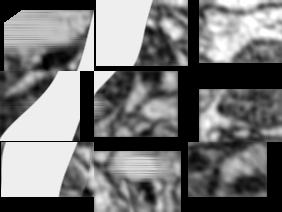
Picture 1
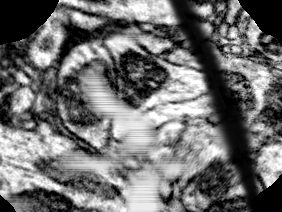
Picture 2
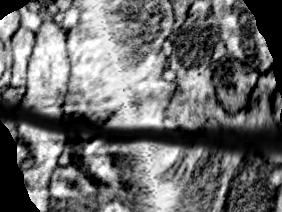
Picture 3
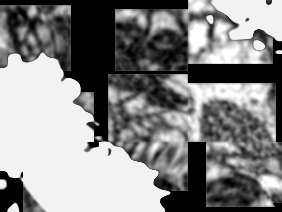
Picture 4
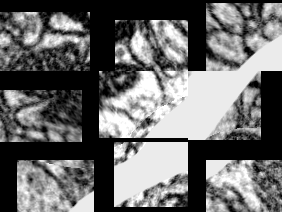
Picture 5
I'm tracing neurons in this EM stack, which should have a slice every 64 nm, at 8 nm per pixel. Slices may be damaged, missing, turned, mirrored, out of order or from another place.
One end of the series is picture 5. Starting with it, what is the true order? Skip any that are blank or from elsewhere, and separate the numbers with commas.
5, 4, 2, 3, 1

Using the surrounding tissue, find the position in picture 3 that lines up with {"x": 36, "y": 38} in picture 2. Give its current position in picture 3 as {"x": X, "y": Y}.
{"x": 79, "y": 206}

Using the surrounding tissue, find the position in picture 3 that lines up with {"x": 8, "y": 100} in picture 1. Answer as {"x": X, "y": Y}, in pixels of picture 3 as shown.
{"x": 125, "y": 186}

